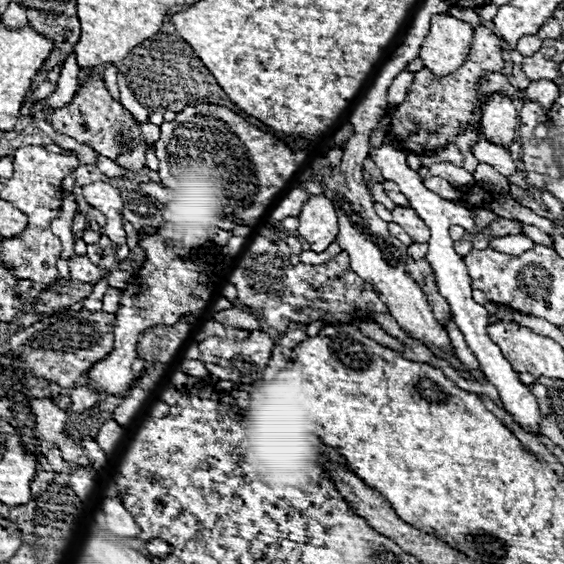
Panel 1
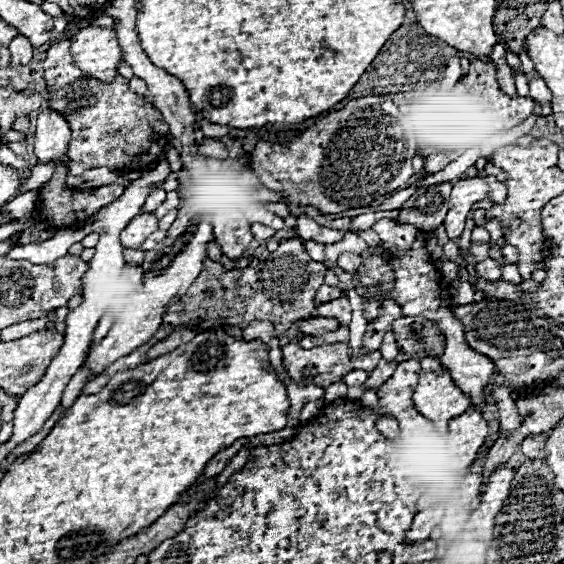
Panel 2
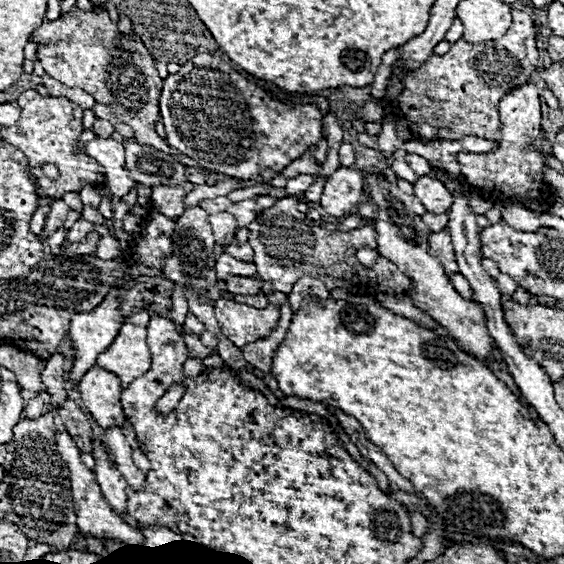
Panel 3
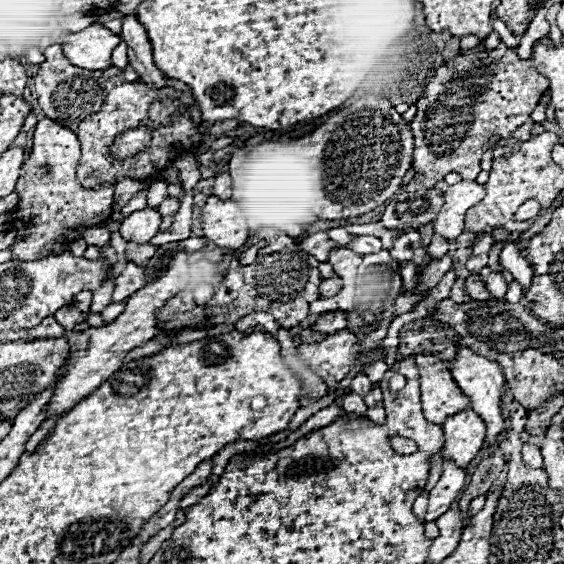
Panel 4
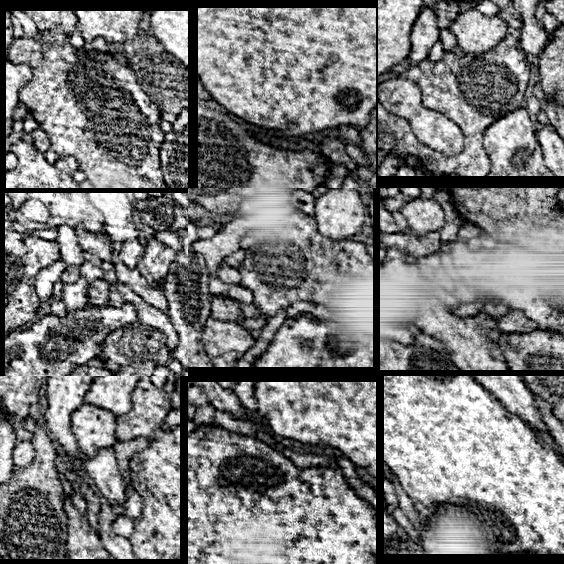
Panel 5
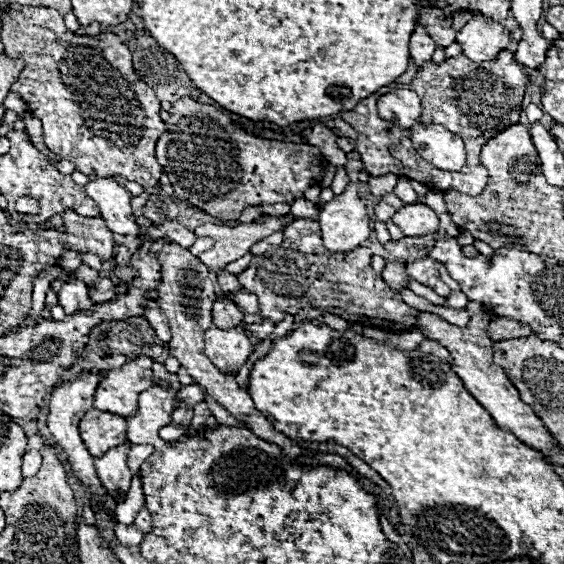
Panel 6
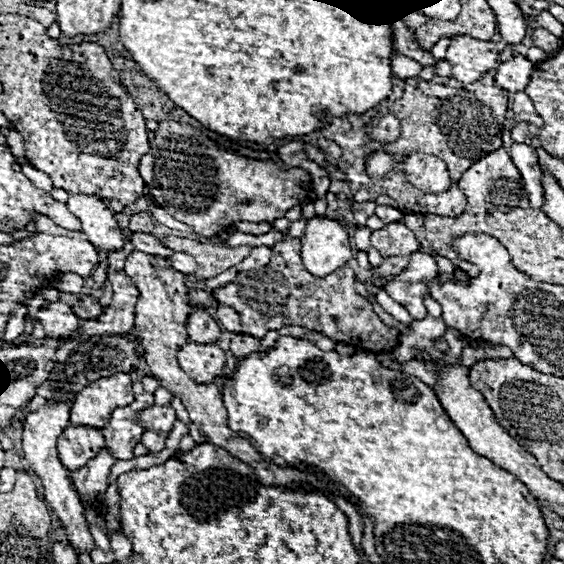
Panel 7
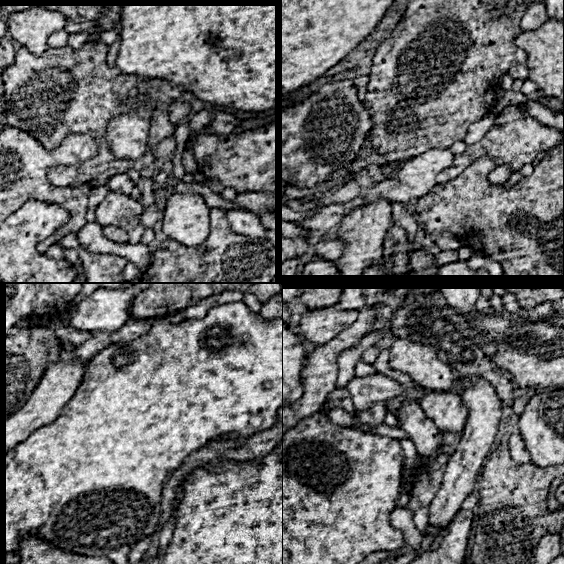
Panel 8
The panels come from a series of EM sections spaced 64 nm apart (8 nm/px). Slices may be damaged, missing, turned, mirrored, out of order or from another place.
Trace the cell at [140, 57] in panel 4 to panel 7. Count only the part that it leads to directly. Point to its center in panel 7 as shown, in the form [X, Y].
[405, 67]

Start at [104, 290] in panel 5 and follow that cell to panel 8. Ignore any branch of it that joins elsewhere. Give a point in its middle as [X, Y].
[419, 260]

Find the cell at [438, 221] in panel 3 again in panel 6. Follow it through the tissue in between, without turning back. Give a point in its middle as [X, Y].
[411, 249]

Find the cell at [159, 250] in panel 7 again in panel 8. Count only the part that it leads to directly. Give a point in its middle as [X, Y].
[416, 179]

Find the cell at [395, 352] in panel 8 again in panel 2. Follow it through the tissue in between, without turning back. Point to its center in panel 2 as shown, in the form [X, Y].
[437, 399]

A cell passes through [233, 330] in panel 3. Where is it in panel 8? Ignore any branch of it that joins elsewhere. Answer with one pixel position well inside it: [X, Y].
[318, 327]

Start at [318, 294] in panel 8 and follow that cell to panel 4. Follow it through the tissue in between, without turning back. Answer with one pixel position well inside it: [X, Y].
[327, 324]

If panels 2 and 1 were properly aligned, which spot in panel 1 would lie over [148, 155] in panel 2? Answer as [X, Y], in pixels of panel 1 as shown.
[399, 145]

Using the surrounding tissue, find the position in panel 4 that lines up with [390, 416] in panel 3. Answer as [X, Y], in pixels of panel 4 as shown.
[175, 451]

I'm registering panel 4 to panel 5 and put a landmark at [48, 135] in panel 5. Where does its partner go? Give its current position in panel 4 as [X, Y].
[521, 125]

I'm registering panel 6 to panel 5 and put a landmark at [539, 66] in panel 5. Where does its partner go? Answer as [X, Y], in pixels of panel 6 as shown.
[538, 79]

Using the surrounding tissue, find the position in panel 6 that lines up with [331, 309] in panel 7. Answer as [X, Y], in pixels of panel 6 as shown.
[352, 288]

